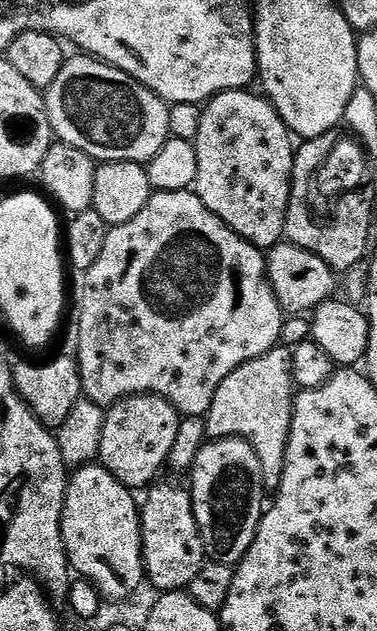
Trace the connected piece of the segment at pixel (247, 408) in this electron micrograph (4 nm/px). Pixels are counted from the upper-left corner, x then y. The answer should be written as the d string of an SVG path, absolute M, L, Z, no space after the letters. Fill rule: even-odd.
M275 347L269 353L233 369L217 389L213 405L205 416L206 438L243 439L257 453L261 461L263 482L278 484L285 463L285 449L293 421L297 386L291 375L292 348Z

